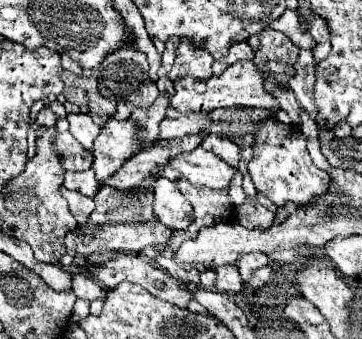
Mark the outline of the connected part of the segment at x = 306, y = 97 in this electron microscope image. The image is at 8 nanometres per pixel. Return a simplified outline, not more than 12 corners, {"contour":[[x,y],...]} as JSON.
{"contour":[[301,50],[291,90],[315,120],[315,60]]}

